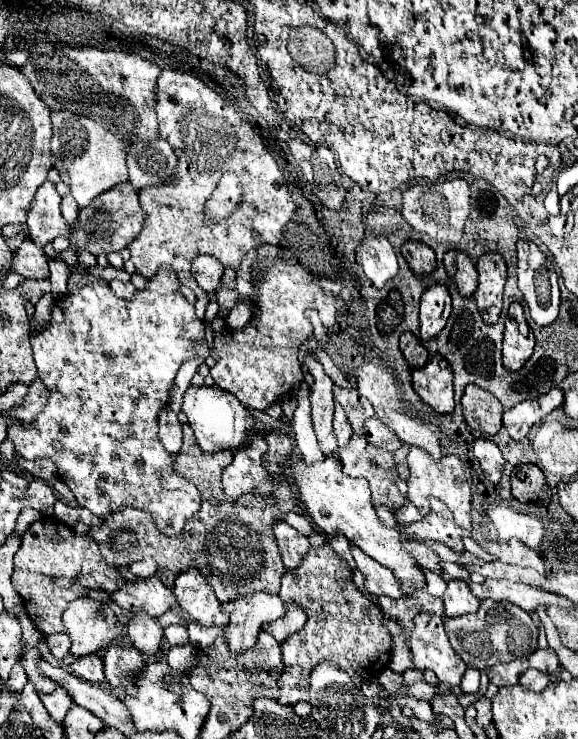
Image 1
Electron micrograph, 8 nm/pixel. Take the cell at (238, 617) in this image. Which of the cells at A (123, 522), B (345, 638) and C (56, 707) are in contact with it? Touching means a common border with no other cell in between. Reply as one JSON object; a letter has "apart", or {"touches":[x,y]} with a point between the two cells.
{"A":{"touches":[249,594]},"B":{"touches":[282,599]},"C":"apart"}

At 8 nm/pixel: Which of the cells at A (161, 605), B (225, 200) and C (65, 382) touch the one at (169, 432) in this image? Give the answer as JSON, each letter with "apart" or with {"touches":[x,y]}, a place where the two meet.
{"A":"apart","B":"apart","C":{"touches":[158,432]}}

